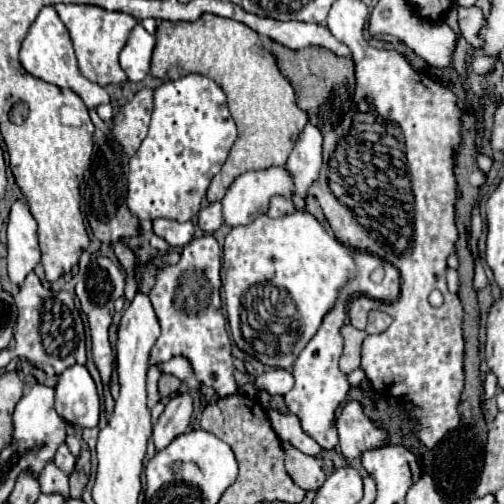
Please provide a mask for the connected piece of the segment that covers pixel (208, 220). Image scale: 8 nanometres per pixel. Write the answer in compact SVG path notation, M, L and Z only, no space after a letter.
M213 202L213 204L205 206L197 216L197 226L203 232L209 232L209 234L213 234L217 228L221 228L221 224L223 224L223 214L221 214L221 204L219 202Z

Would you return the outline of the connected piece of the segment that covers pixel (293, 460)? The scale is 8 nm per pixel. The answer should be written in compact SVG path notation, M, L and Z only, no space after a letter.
M283 442L285 448L285 468L293 482L305 490L319 490L323 482L335 472L333 462L319 456L307 456L289 442Z

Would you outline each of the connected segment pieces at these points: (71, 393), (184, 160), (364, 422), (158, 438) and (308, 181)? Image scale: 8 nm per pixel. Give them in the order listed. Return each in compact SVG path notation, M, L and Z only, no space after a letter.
M69 366L55 386L55 410L73 426L93 428L99 422L97 386L85 366Z
M189 74L157 86L153 90L149 132L129 160L127 204L131 214L141 220L193 220L211 178L221 170L235 138L237 128L229 114L225 94L211 78Z
M355 400L347 402L337 418L339 446L345 458L359 458L365 450L381 448L387 444L387 432L377 428L365 414L363 406Z
M177 394L175 398L171 398L167 402L163 414L159 416L157 424L153 426L151 442L153 442L155 450L167 448L179 434L183 434L189 428L191 412L193 412L191 394Z
M307 124L301 130L285 164L285 170L293 178L293 186L295 186L293 196L307 198L309 186L317 180L323 164L321 144L323 144L323 134L319 132L319 128L313 124Z

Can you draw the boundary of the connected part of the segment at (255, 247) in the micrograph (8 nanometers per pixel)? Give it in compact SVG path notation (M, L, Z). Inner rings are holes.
M297 206L283 218L261 214L251 224L233 228L222 249L225 304L235 344L267 366L291 368L303 346L315 336L323 316L333 308L343 284L355 276L351 250L327 234L315 216ZM263 310L271 314L271 320L263 320Z

